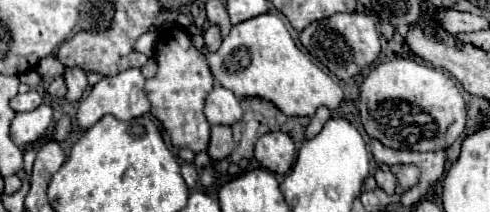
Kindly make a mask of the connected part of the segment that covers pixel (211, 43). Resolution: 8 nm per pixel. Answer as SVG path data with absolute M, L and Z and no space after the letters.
M209 27L207 31L205 31L205 51L203 53L213 53L213 51L217 51L219 47L221 47L221 41L223 41L223 35L221 35L221 27Z

